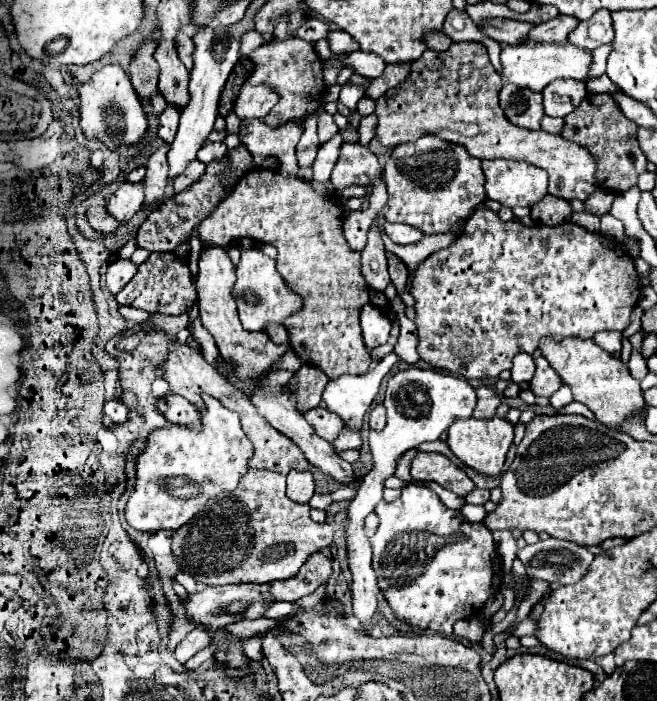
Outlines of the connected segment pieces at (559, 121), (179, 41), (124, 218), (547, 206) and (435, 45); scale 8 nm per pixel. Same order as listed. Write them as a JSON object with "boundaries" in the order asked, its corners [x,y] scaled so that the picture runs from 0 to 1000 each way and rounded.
{"boundaries":[[[[830,164],[823,174],[823,184],[831,185],[831,188],[840,188],[840,191],[852,191],[858,180],[857,168],[842,168]]],[[[283,37],[271,51],[268,51],[268,71],[274,86],[280,88],[280,94],[289,100],[292,97],[292,74],[295,74],[295,63],[292,63],[292,51],[295,51],[295,40]]],[[[189,260],[174,274],[174,280],[167,282],[161,300],[177,317],[192,320],[216,297],[216,285],[219,285],[219,265],[216,265],[216,260],[210,260],[210,262],[192,262]]],[[[828,280],[822,288],[816,288],[807,297],[807,311],[816,320],[831,320],[831,322],[846,322],[855,320],[861,314],[868,314],[871,308],[871,294],[846,280]]],[[[676,46],[654,49],[654,51],[651,51],[651,68],[654,68],[654,71],[676,74],[676,71],[682,71],[682,66],[685,66],[685,63],[688,63],[688,57],[685,57]]]]}

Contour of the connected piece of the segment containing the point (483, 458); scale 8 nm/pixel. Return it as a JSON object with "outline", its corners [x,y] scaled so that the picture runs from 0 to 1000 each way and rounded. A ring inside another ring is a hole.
{"outline":[[[752,593],[749,599],[725,599],[725,596],[700,596],[694,599],[685,611],[682,611],[682,636],[685,642],[715,668],[743,676],[743,679],[758,679],[767,656],[770,656],[770,645],[779,636],[782,628],[782,608],[758,593]]]}

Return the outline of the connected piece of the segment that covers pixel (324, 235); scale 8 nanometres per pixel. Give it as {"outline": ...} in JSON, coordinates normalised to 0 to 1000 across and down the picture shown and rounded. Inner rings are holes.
{"outline":[[[393,240],[374,245],[341,288],[335,288],[332,297],[304,320],[307,345],[347,351],[353,342],[377,337],[384,342],[414,348],[423,357],[420,382],[426,385],[426,394],[432,402],[438,402],[438,408],[444,408],[444,414],[451,414],[451,419],[463,422],[463,439],[457,448],[444,448],[438,459],[429,459],[441,479],[441,496],[463,514],[463,519],[487,525],[499,539],[514,539],[521,534],[554,534],[566,519],[563,499],[554,494],[548,471],[548,437],[560,431],[560,405],[548,388],[548,362],[536,359],[527,348],[521,317],[524,297],[508,277],[484,277],[466,257],[429,254],[417,243]]]}

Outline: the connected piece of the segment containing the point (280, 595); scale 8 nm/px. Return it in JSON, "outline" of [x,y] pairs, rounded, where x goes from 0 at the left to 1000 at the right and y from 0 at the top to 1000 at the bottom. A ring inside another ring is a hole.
{"outline":[[[481,787],[463,802],[463,807],[457,810],[457,816],[451,822],[444,822],[438,827],[420,827],[411,833],[414,856],[451,859],[454,853],[463,853],[463,850],[475,847],[484,836],[496,833],[502,819],[505,819],[502,799],[490,787]]]}

